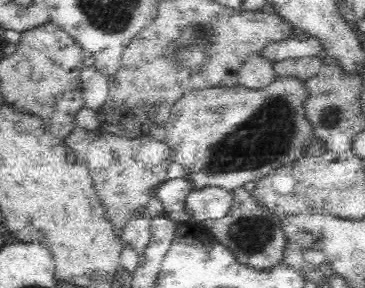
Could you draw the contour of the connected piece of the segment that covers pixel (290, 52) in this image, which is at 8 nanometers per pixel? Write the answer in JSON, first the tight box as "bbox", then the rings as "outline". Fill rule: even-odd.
{"bbox":[260,36,322,62],"outline":[[[292,36],[280,43],[268,45],[268,48],[260,54],[276,62],[288,58],[322,58],[321,47],[317,45],[317,41],[313,37],[302,41]]]}

